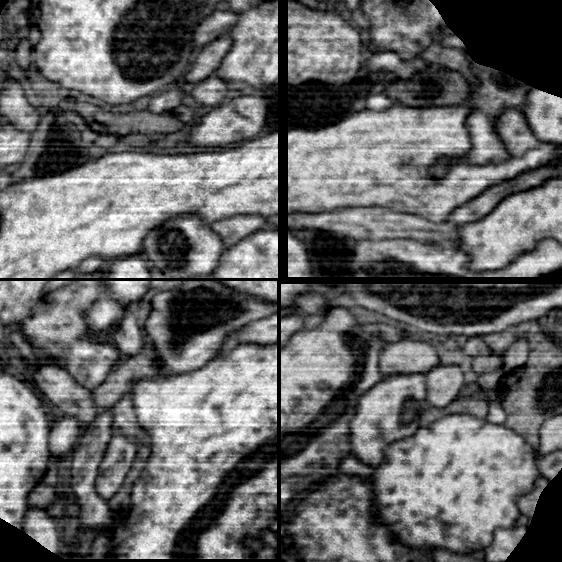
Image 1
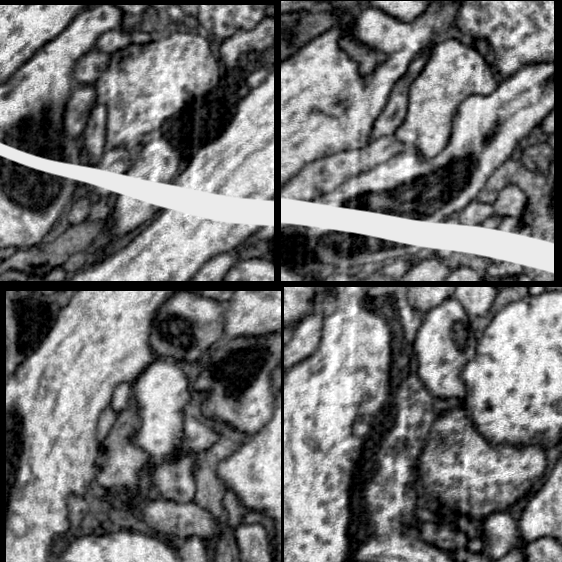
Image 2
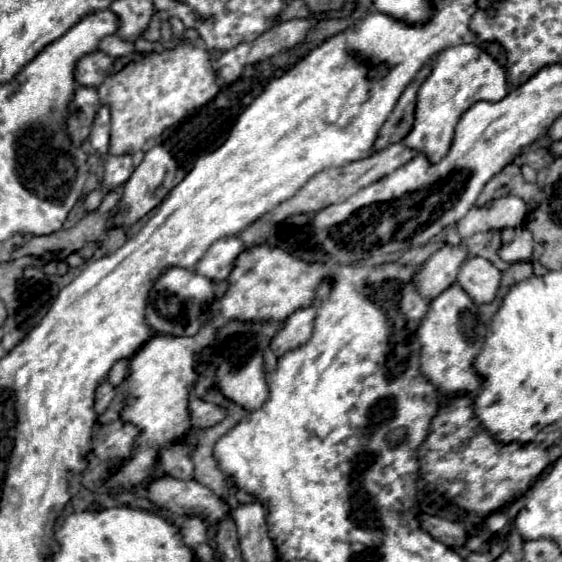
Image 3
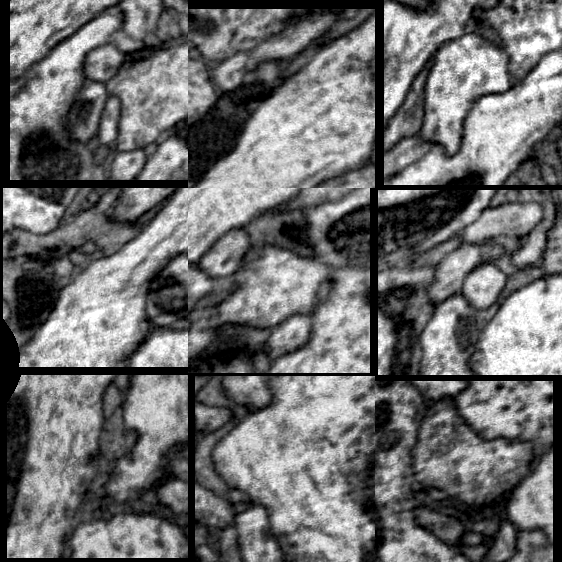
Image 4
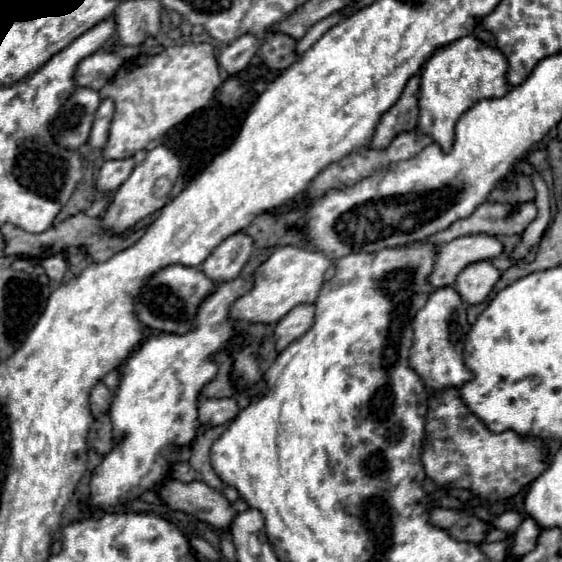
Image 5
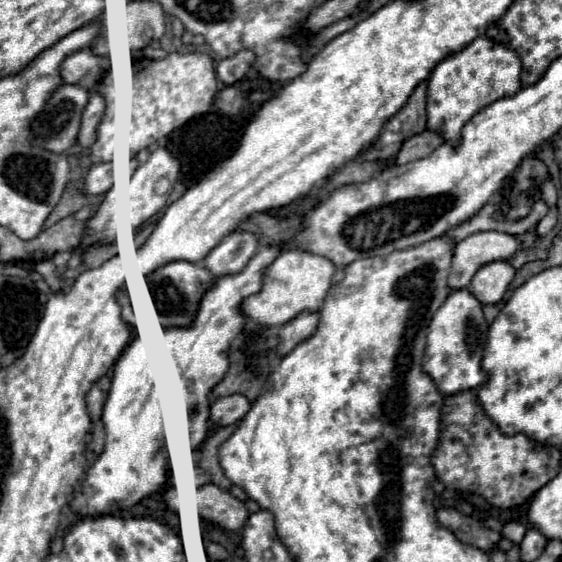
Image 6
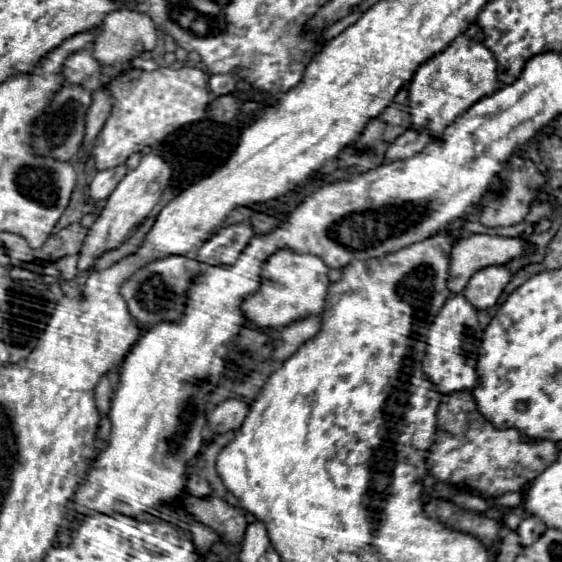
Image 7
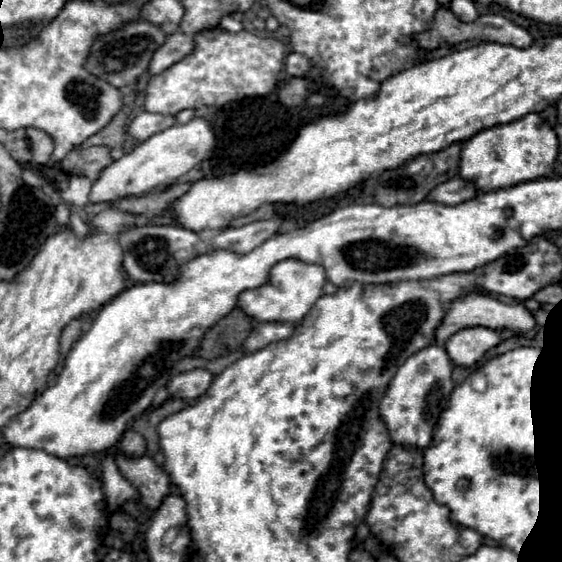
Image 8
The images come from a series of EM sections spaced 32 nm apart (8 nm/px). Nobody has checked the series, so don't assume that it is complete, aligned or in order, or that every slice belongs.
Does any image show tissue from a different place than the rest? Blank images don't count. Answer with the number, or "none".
none

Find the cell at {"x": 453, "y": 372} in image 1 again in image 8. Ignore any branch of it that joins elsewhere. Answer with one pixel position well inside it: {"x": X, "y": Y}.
{"x": 468, "y": 347}

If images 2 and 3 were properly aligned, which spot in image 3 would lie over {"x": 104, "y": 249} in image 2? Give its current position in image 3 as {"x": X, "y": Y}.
{"x": 116, "y": 235}

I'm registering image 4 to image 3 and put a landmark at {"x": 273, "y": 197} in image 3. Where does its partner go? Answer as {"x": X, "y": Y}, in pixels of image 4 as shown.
{"x": 277, "y": 192}

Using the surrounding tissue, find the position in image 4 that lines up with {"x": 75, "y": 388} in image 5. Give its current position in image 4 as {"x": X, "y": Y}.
{"x": 90, "y": 388}

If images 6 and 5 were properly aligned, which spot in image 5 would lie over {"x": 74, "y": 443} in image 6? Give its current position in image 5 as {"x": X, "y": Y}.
{"x": 75, "y": 441}

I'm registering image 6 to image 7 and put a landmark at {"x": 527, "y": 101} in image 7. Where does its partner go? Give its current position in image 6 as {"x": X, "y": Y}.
{"x": 547, "y": 102}

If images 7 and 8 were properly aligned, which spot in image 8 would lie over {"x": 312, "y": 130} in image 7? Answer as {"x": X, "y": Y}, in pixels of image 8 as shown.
{"x": 366, "y": 145}

